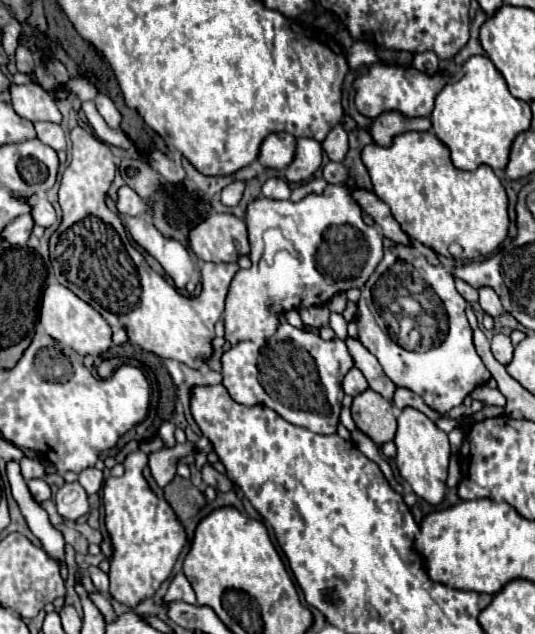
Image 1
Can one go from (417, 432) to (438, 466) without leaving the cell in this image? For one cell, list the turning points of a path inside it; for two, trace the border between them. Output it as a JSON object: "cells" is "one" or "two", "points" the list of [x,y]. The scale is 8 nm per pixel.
{"cells":"one","points":[[433,448]]}

